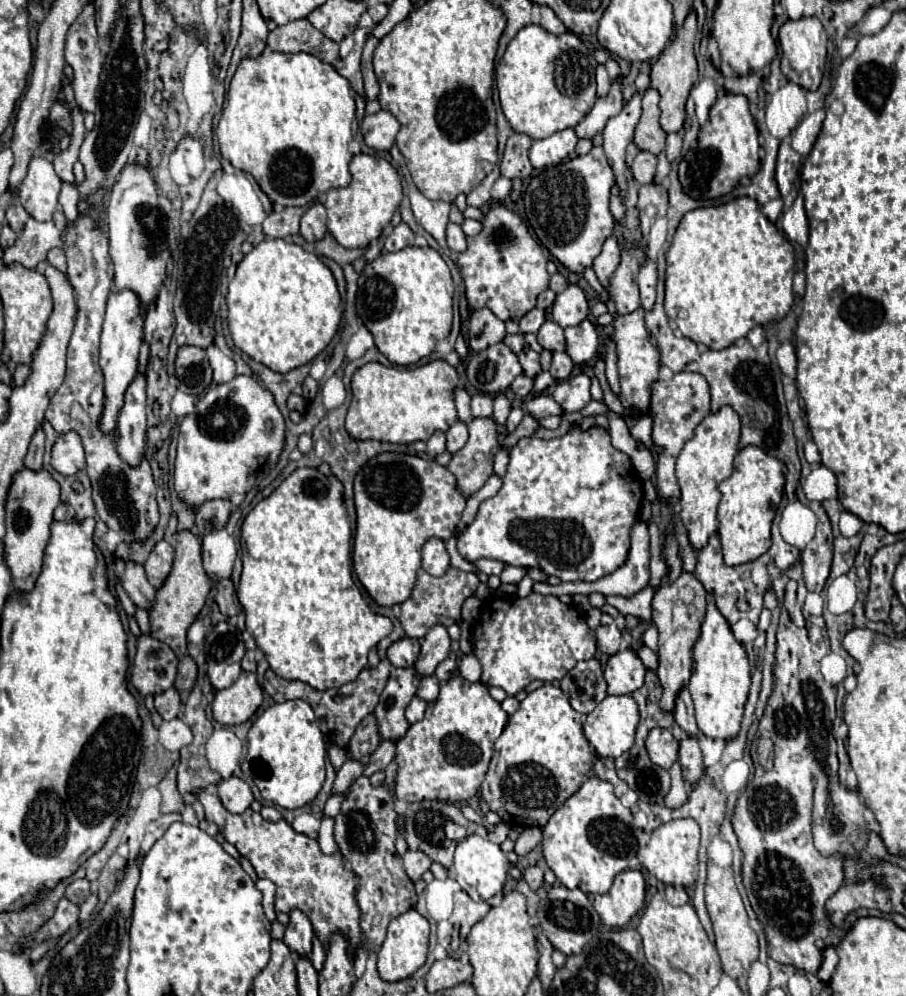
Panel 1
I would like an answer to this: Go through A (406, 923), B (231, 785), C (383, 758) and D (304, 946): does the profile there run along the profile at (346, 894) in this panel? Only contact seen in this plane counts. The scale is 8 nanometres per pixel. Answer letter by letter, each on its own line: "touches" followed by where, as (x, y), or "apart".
A: apart
B: touches (229, 810)
C: apart
D: touches (305, 917)

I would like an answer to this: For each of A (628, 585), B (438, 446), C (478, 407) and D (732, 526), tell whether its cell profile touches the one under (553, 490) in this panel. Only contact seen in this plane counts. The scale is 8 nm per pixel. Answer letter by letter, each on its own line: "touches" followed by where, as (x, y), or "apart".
A: touches (613, 570)
B: apart
C: apart
D: apart

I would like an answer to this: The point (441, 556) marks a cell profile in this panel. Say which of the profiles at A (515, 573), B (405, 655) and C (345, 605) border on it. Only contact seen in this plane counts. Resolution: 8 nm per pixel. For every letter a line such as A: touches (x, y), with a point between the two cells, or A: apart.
A: apart
B: apart
C: apart

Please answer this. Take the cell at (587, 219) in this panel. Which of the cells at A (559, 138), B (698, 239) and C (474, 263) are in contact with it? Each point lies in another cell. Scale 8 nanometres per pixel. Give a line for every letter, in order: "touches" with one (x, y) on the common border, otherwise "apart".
A: touches (556, 164)
B: apart
C: touches (536, 237)

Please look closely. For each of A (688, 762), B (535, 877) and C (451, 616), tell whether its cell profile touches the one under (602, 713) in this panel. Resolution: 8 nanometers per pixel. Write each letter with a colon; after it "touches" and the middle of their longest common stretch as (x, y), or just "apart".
A: apart
B: apart
C: apart

